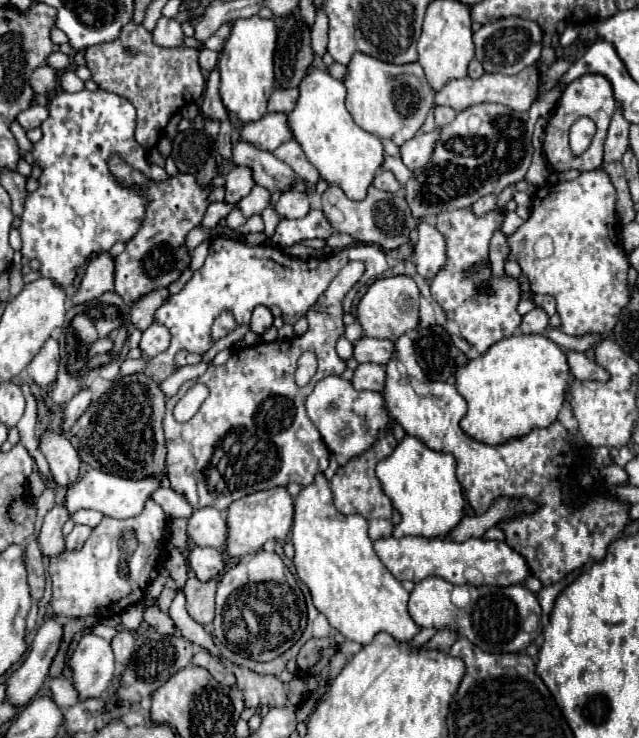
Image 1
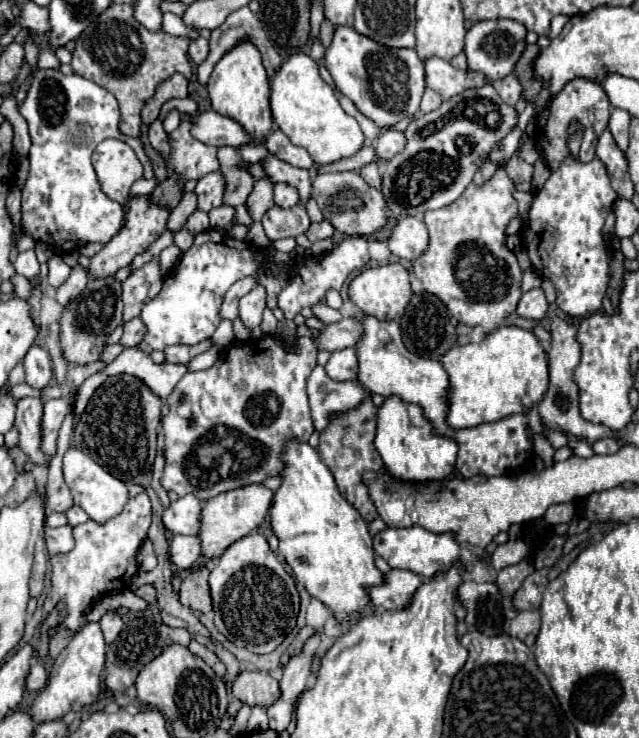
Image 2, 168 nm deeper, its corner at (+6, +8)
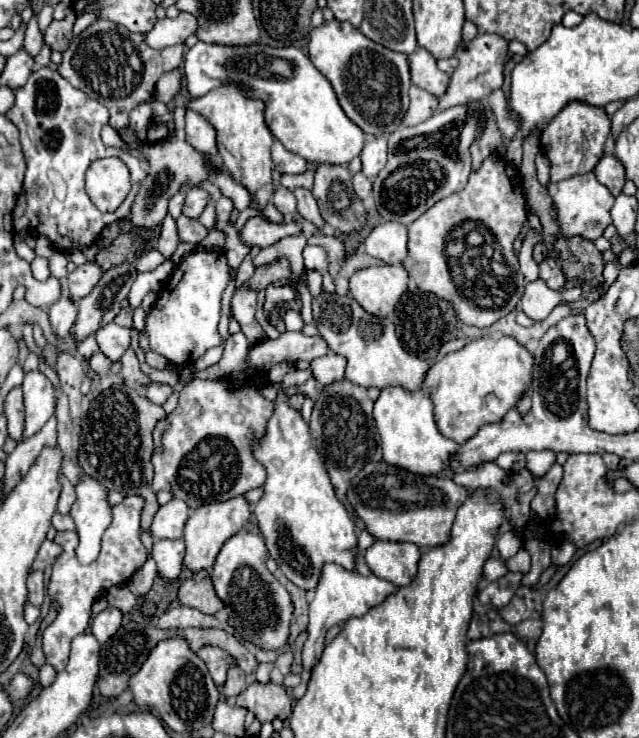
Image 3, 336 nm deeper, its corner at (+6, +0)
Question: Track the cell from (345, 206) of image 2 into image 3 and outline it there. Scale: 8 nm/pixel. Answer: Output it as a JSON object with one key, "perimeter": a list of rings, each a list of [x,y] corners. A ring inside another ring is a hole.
{"perimeter":[[[318,166],[312,194],[322,218],[342,234],[366,226],[366,208],[352,190],[352,172],[346,166]]]}

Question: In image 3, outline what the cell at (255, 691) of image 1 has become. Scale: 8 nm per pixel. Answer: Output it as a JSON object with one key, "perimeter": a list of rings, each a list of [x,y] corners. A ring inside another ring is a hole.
{"perimeter":[[[250,684],[244,692],[238,694],[236,704],[254,712],[260,722],[272,722],[274,718],[286,720],[292,714],[292,698],[284,686],[278,684]]]}

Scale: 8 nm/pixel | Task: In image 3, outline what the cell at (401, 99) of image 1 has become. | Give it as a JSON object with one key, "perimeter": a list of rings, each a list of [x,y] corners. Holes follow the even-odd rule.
{"perimeter":[[[324,22],[320,28],[314,28],[310,32],[310,44],[308,44],[308,54],[312,64],[330,80],[342,110],[346,112],[346,116],[358,124],[366,134],[374,134],[374,136],[388,136],[392,134],[400,124],[402,118],[408,110],[408,90],[412,86],[410,80],[410,70],[408,70],[408,56],[400,54],[400,52],[392,52],[376,42],[372,42],[370,38],[366,38],[364,34],[360,34],[360,30],[356,30],[350,22]]]}

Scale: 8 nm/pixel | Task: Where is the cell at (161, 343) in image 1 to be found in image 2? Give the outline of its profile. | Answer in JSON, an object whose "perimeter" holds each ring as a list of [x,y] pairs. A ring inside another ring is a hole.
{"perimeter":[[[134,318],[130,322],[124,322],[122,328],[124,328],[122,338],[120,338],[120,344],[122,346],[136,346],[144,338],[144,322],[140,318]]]}

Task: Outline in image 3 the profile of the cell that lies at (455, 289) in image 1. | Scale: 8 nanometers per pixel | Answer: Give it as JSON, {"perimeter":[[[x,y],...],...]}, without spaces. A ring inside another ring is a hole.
{"perimeter":[[[490,156],[484,160],[478,172],[470,174],[470,180],[462,192],[436,202],[408,228],[410,242],[408,258],[404,260],[406,272],[420,290],[436,294],[446,302],[452,302],[456,318],[468,326],[492,326],[500,318],[514,312],[524,294],[524,276],[518,268],[518,258],[512,250],[512,244],[526,222],[526,202],[520,186],[522,184],[512,166],[508,166],[502,158]],[[474,258],[478,258],[480,266],[474,266]]]}

